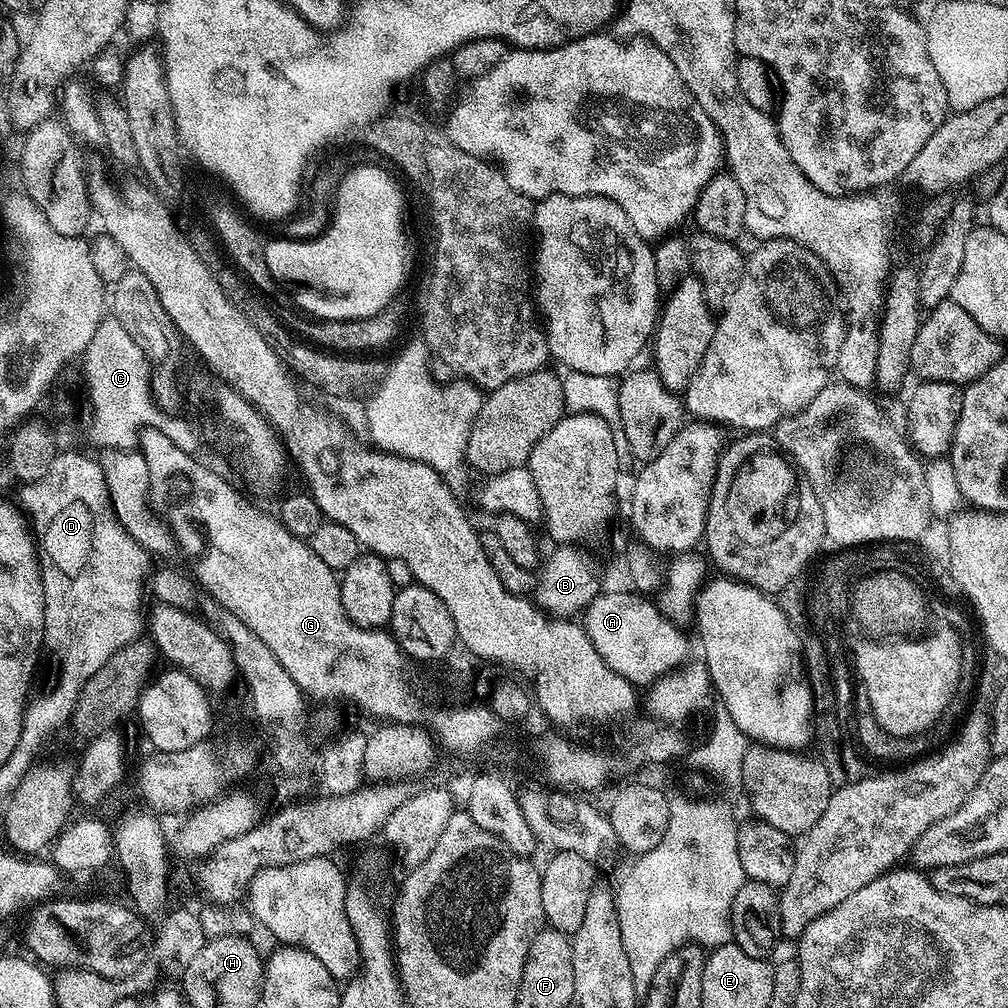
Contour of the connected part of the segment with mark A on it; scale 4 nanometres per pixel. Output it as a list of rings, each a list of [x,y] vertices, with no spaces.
[[[601,591],[584,609],[582,627],[610,670],[622,674],[634,686],[648,686],[689,659],[688,640],[677,625],[660,615],[659,607],[648,601],[651,599],[628,592]]]

